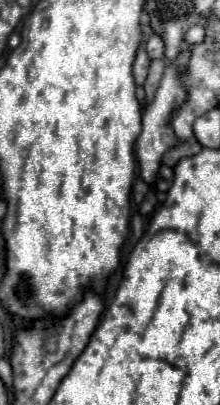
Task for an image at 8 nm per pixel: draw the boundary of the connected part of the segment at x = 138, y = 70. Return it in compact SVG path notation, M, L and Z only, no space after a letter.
M141 47L141 49L137 51L137 59L135 59L135 63L133 63L133 75L135 75L135 83L137 83L137 85L143 85L145 79L147 79L149 61L151 61L151 59L149 59L145 47Z

